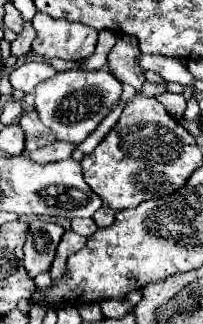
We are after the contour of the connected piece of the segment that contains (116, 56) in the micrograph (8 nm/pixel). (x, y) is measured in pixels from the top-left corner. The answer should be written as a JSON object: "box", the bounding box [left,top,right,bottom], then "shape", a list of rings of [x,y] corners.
{"box":[108,35,146,91],"shape":[[[118,35],[116,45],[108,53],[108,69],[122,83],[132,85],[136,91],[140,91],[140,87],[146,83],[144,71],[140,69],[140,65],[136,65],[140,55],[142,53],[138,49],[138,41],[128,37],[128,35]]]}

